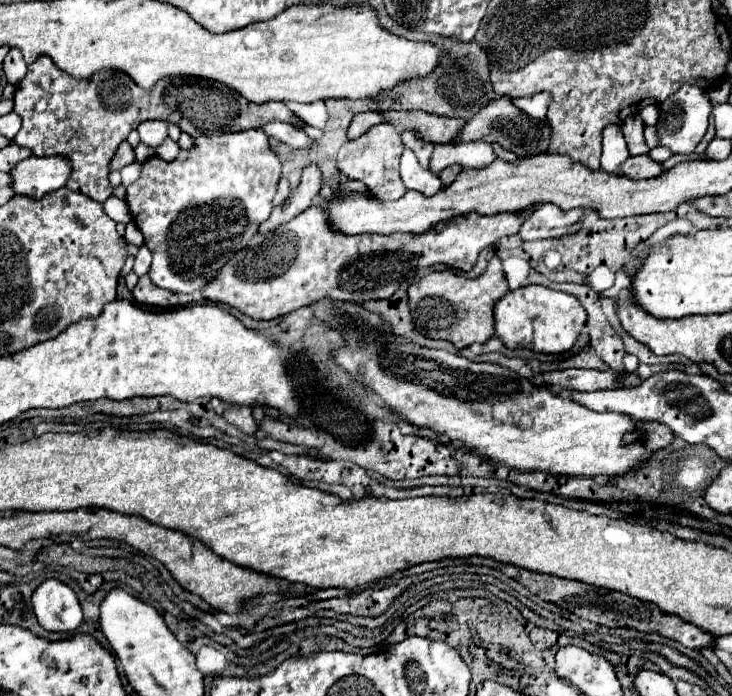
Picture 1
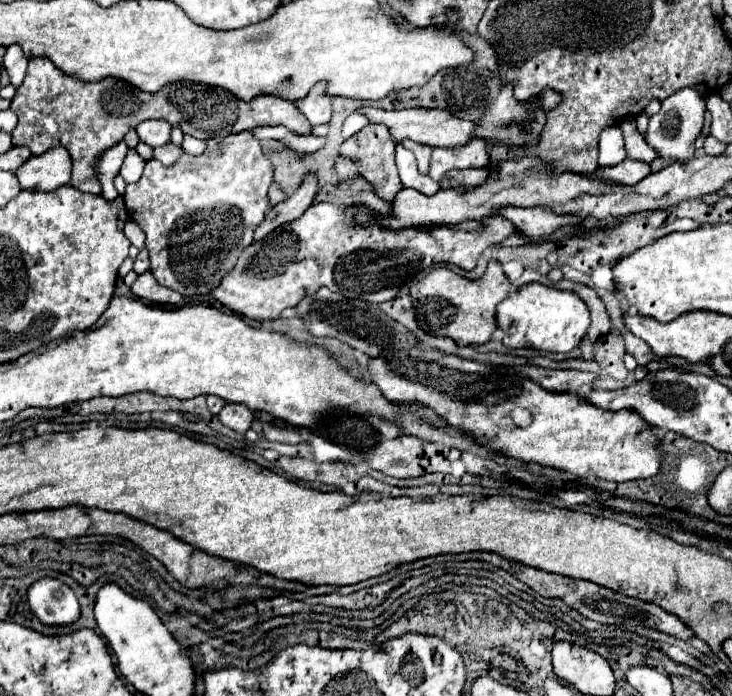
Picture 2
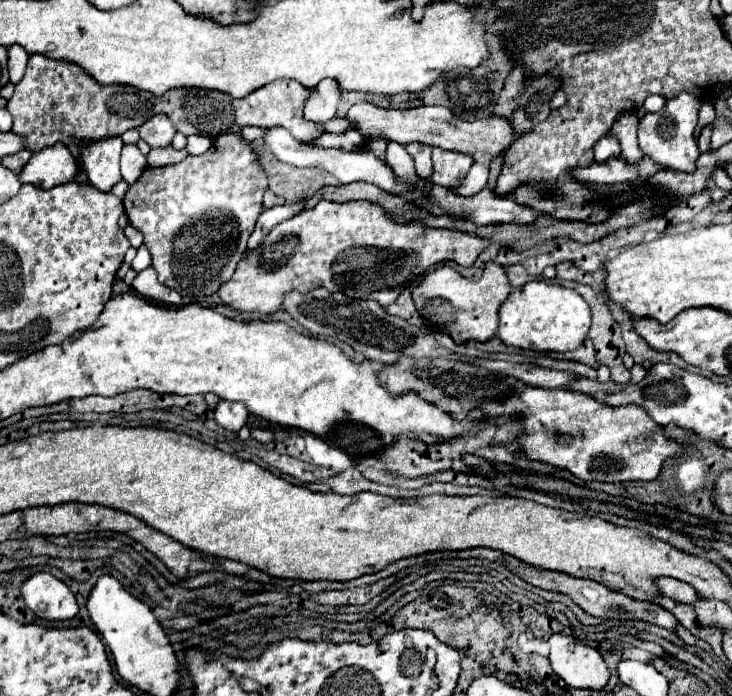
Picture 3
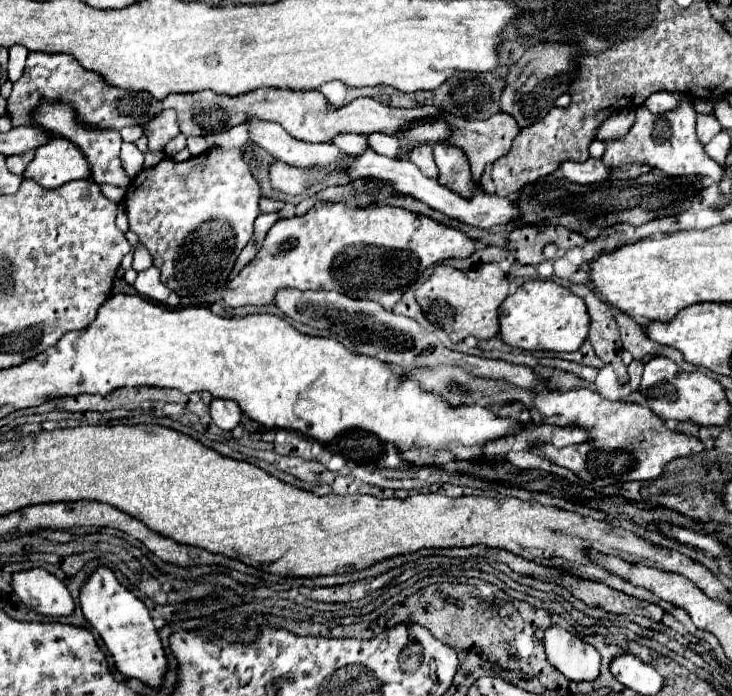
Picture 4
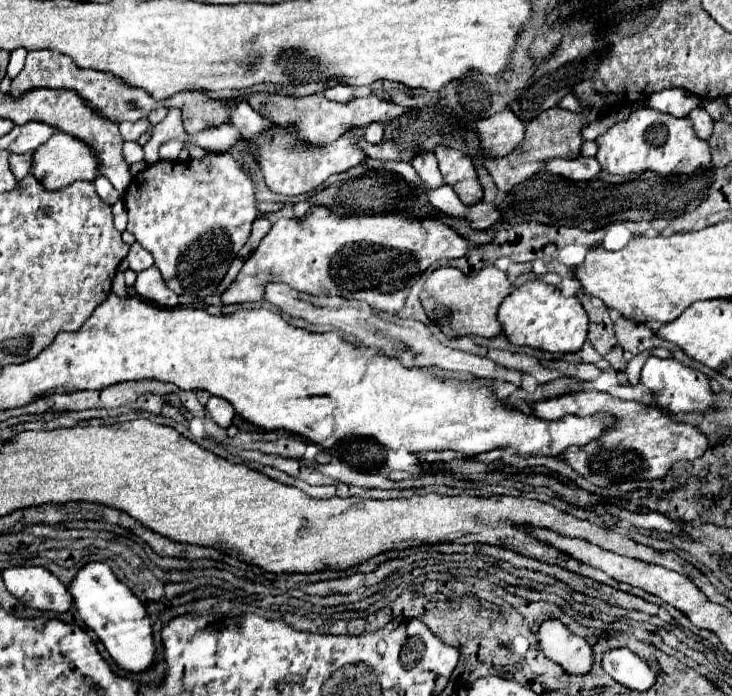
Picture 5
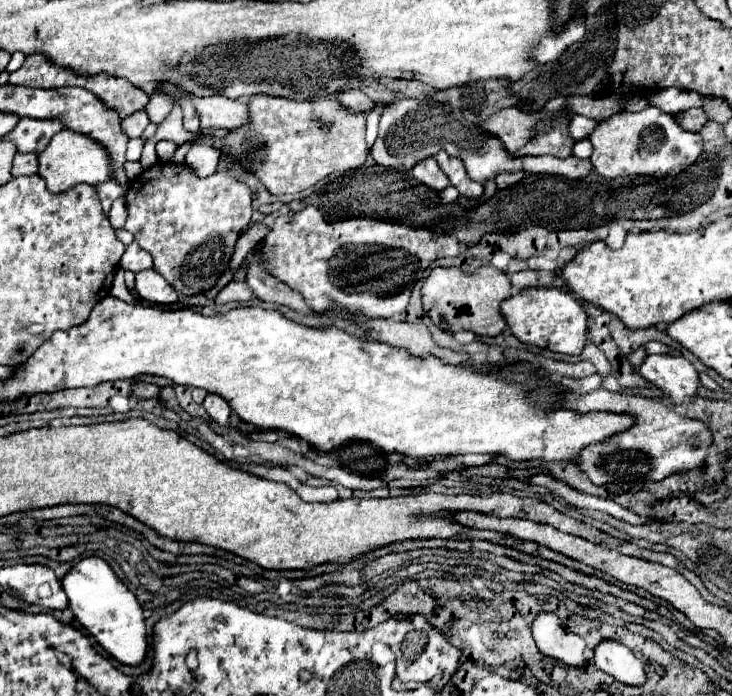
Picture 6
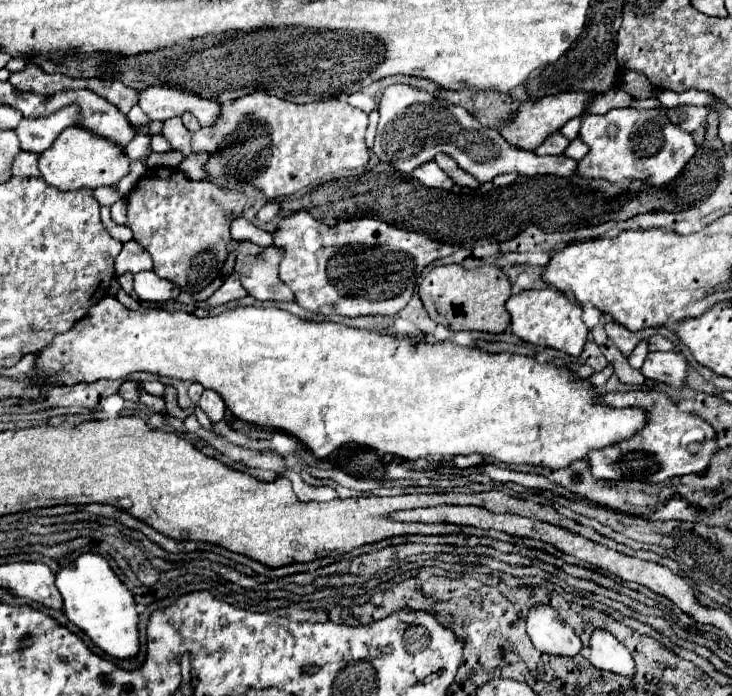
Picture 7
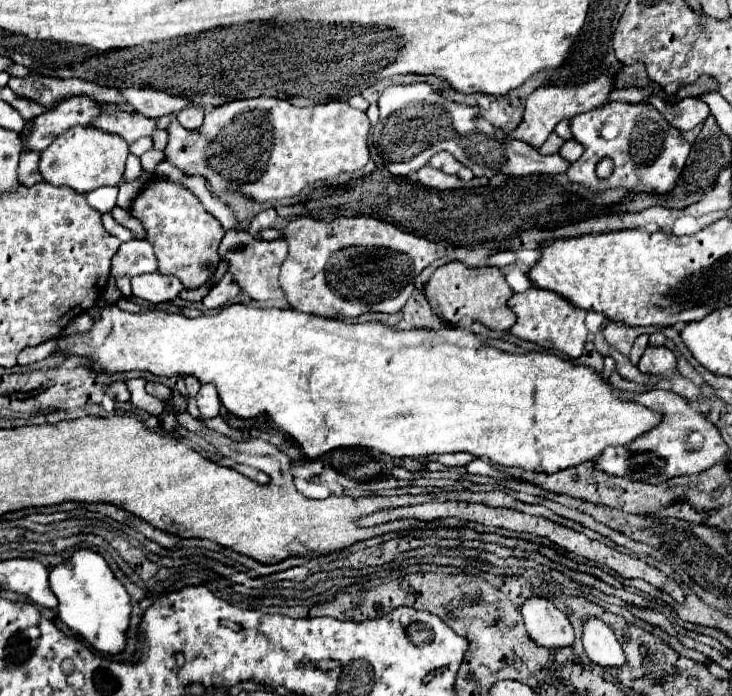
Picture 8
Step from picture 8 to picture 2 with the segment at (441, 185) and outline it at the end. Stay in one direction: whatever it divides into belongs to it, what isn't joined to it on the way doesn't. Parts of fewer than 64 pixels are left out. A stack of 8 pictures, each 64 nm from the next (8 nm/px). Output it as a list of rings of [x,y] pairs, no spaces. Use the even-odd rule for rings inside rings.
[[[404,140],[404,142],[402,142],[402,146],[404,146],[404,148],[408,148],[408,150],[412,150],[412,152],[416,154],[420,172],[422,172],[422,174],[428,174],[428,162],[430,162],[430,154],[432,154],[432,148],[430,148],[430,146],[422,146],[422,144],[416,144],[416,142],[412,142],[412,140]]]

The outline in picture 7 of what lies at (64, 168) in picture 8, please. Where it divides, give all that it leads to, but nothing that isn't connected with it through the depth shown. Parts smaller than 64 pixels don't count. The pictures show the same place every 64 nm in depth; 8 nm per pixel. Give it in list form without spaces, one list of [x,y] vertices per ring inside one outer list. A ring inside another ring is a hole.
[[[70,126],[60,132],[56,142],[40,154],[38,168],[42,172],[42,178],[48,186],[58,190],[78,190],[78,188],[98,188],[98,186],[114,186],[122,176],[130,172],[130,158],[124,154],[124,150],[116,148],[114,144],[108,144],[108,140],[100,140],[100,136]]]

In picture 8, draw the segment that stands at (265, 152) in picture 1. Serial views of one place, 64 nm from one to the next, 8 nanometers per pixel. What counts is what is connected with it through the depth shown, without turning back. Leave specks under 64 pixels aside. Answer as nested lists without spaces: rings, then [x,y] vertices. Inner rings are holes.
[[[154,176],[134,198],[128,212],[142,222],[146,232],[144,240],[148,240],[154,248],[160,274],[176,276],[188,290],[200,288],[212,278],[220,264],[218,244],[226,230],[186,186]]]

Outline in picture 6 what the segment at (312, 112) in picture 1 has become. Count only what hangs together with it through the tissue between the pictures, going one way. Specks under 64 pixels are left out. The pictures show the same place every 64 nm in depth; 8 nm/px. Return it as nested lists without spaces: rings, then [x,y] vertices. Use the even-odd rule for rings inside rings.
[[[340,90],[334,96],[336,96],[338,102],[342,102],[348,108],[364,108],[364,110],[370,110],[374,106],[372,100],[366,94],[362,94],[360,90]]]

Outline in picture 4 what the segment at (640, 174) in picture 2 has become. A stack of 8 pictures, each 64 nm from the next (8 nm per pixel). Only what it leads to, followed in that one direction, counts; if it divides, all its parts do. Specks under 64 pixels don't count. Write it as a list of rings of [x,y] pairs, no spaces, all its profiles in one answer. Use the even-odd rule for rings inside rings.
[[[590,158],[584,164],[564,162],[560,170],[570,182],[578,182],[578,184],[594,184],[594,182],[604,182],[612,178],[612,168],[596,158]]]

